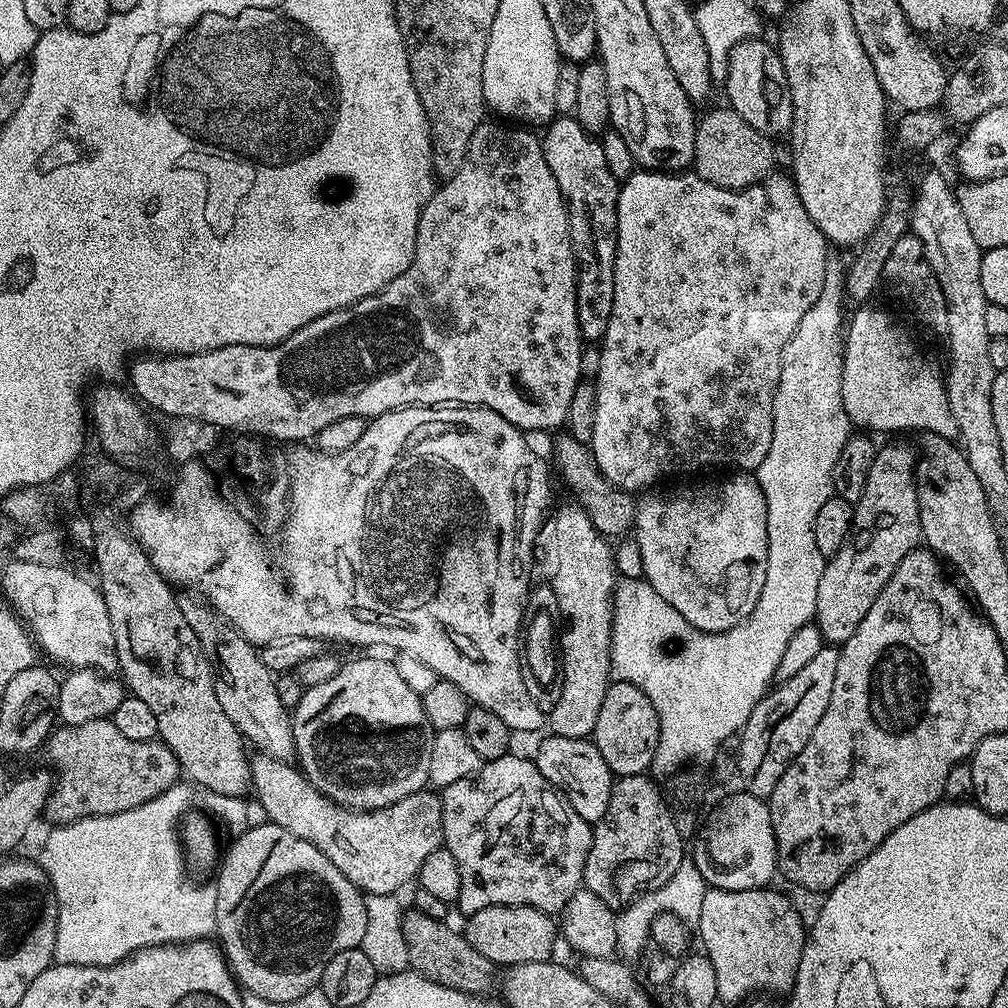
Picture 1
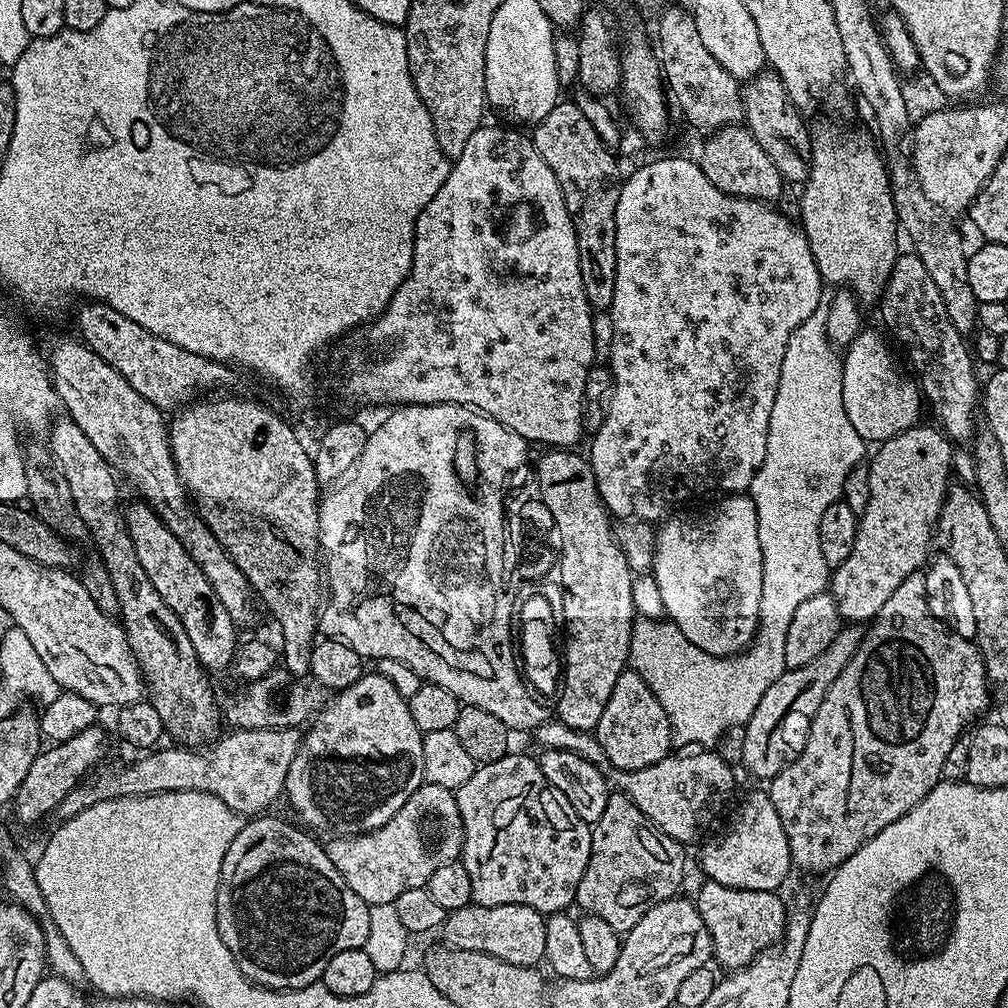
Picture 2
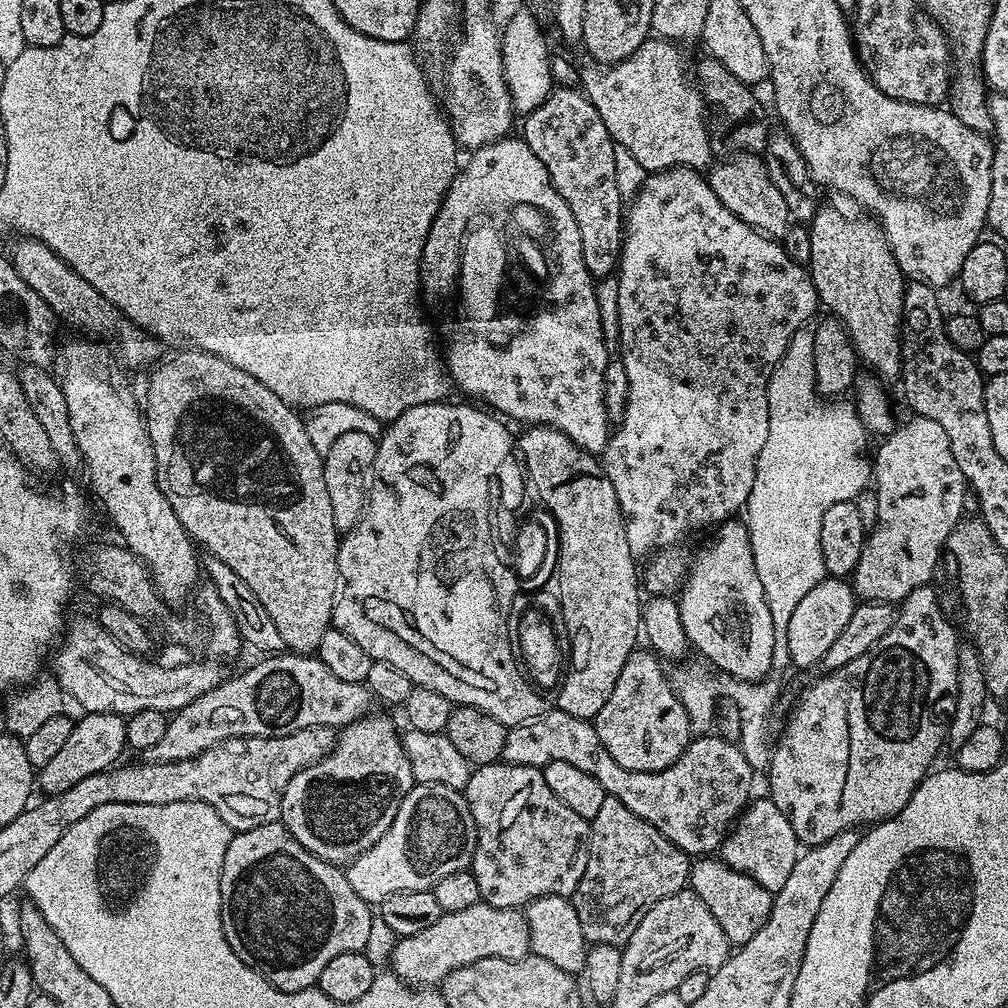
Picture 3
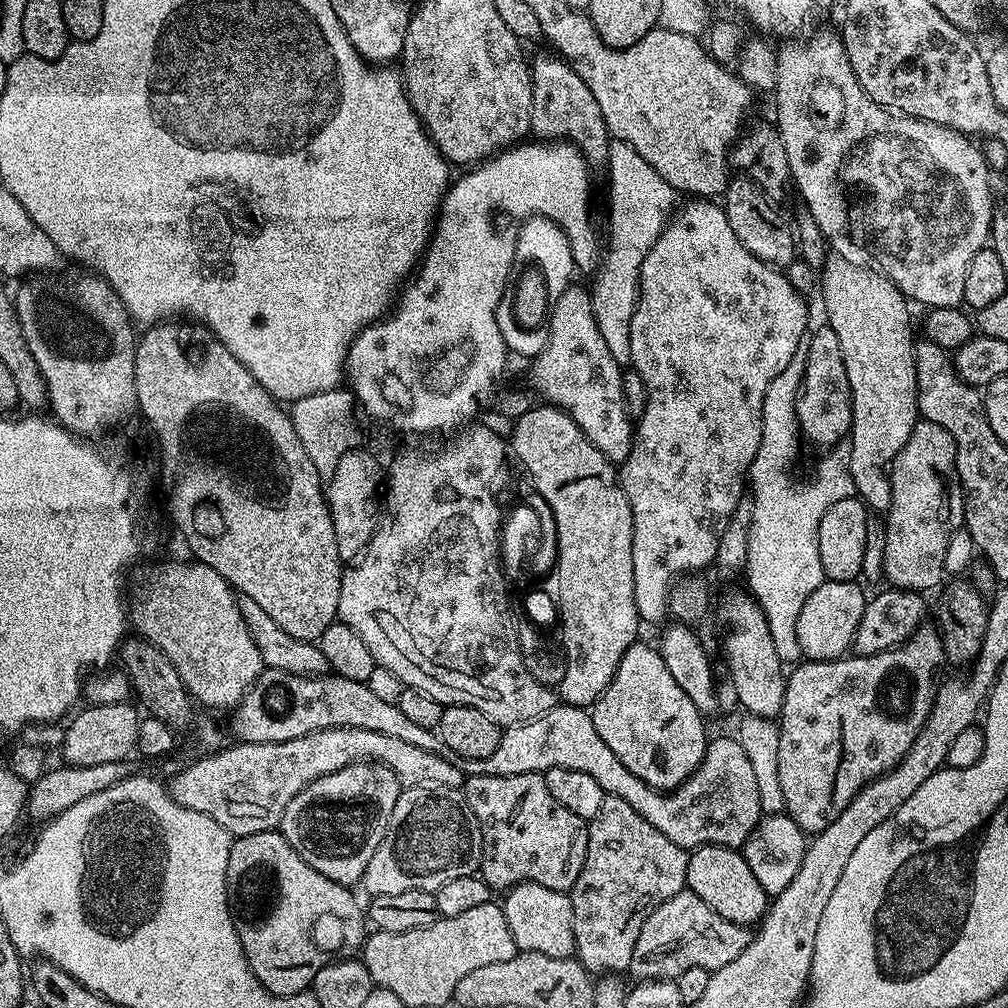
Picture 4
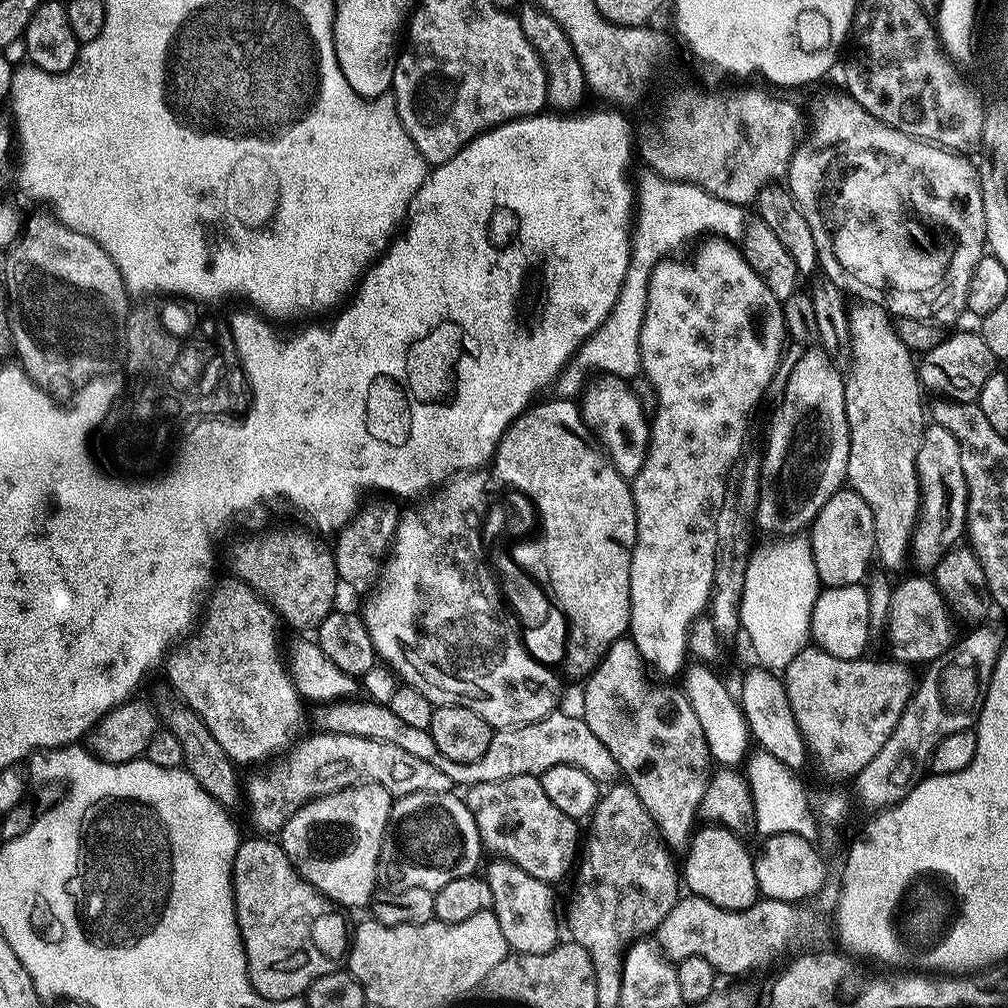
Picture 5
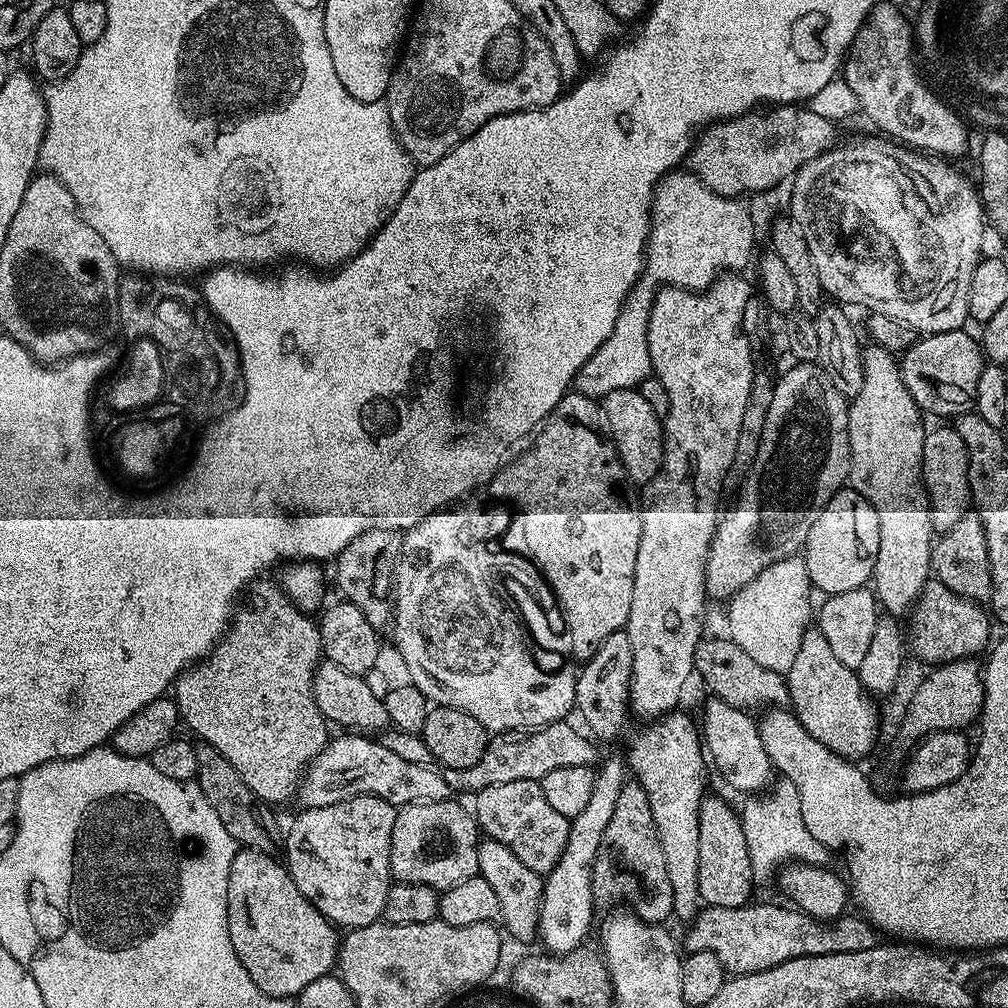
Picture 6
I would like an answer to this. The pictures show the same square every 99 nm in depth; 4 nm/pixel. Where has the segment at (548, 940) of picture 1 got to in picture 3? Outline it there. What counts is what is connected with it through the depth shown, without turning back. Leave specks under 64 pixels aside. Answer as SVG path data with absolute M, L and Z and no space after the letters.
M486 903L469 906L467 910L454 910L440 915L432 926L427 926L413 936L402 936L393 946L390 968L399 980L413 986L440 986L451 972L466 966L470 962L478 962L482 958L506 958L507 960L523 960L530 952L530 930L519 908L499 908Z

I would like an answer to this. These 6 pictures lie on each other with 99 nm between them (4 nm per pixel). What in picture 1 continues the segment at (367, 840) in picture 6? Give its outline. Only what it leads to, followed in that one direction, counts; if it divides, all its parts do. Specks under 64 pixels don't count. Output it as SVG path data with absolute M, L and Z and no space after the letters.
M364 656L361 660L350 661L349 664L348 661L341 663L338 674L334 674L334 678L328 679L327 682L318 682L318 686L313 688L305 688L302 698L294 705L291 718L300 771L320 793L324 796L331 796L337 804L341 804L344 808L358 812L373 812L376 808L385 808L410 794L421 791L428 784L434 729L431 722L426 718L423 699L410 686L406 686L406 681L398 674L395 663L391 659L379 660L376 656Z

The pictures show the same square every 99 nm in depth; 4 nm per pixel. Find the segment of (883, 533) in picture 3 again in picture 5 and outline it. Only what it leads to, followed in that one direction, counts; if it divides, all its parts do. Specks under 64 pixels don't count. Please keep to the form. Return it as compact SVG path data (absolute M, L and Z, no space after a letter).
M929 423L924 429L924 441L918 450L916 473L920 479L920 514L916 529L912 532L910 560L917 564L917 569L932 570L945 552L957 547L956 540L965 535L968 518L968 491L962 474L960 447L942 426Z

